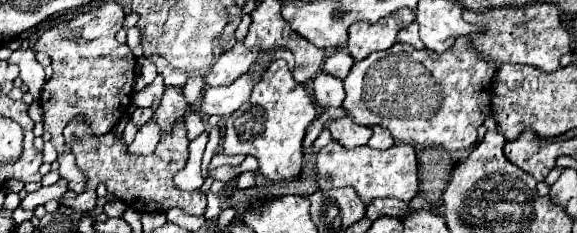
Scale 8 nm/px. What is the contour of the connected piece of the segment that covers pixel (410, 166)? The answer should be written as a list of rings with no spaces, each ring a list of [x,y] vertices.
[[[338,141],[326,145],[316,159],[318,169],[318,185],[320,189],[334,189],[334,187],[354,187],[364,205],[370,205],[374,199],[380,197],[394,197],[402,201],[412,201],[418,193],[418,163],[412,145],[392,145],[386,151],[372,149],[368,145],[346,149]]]

